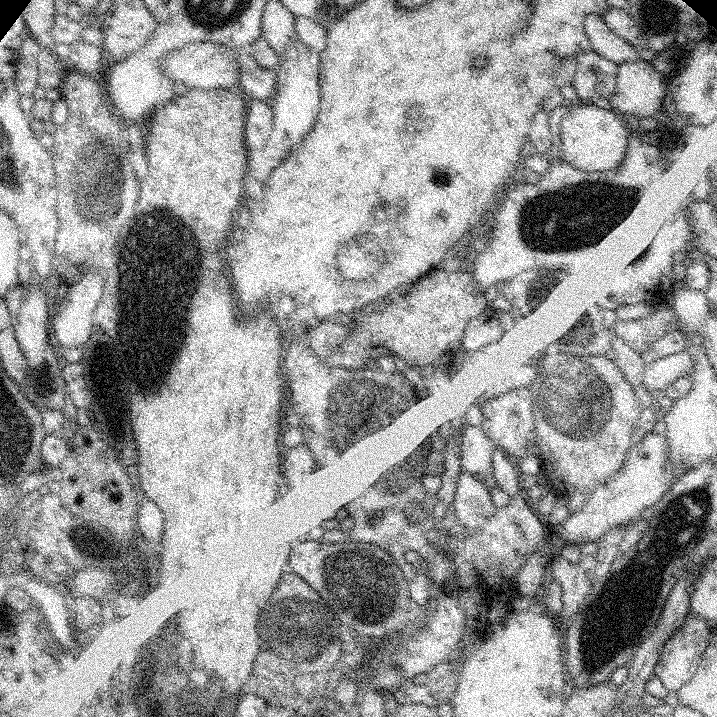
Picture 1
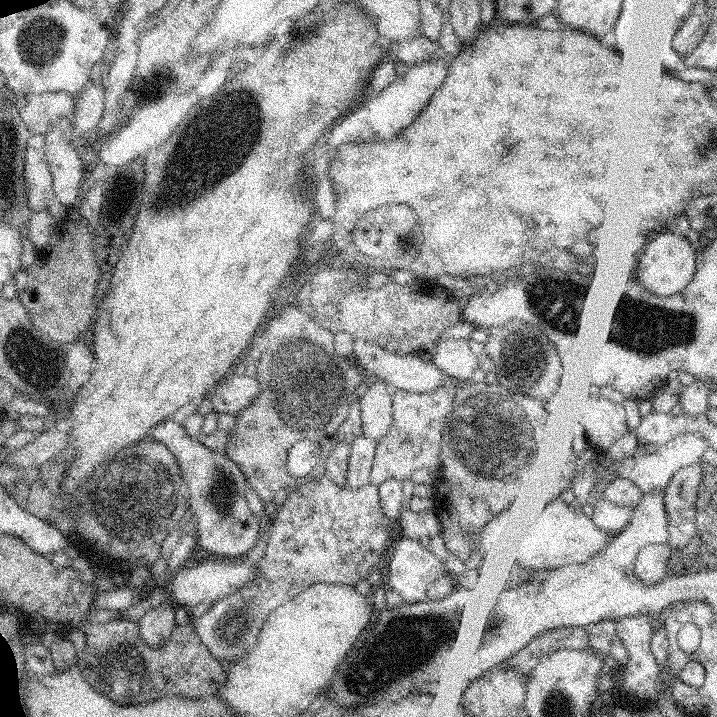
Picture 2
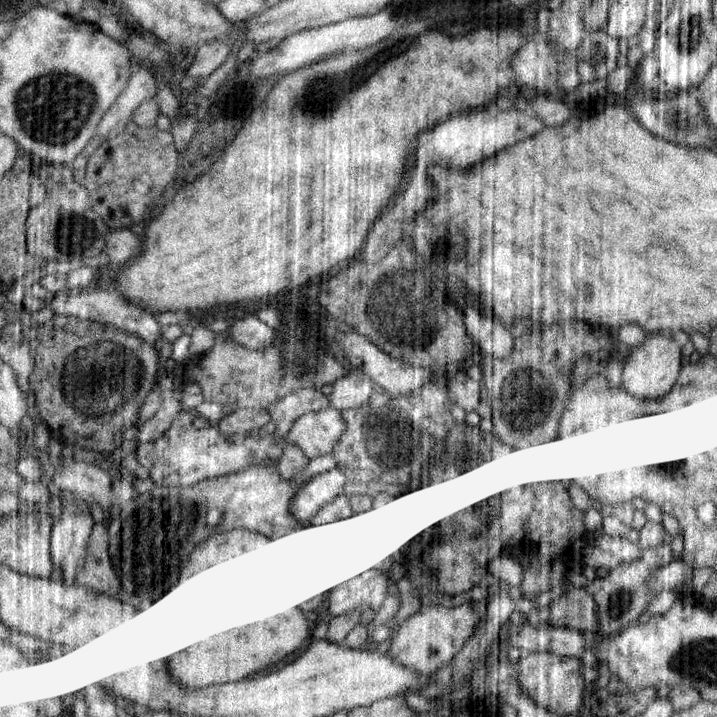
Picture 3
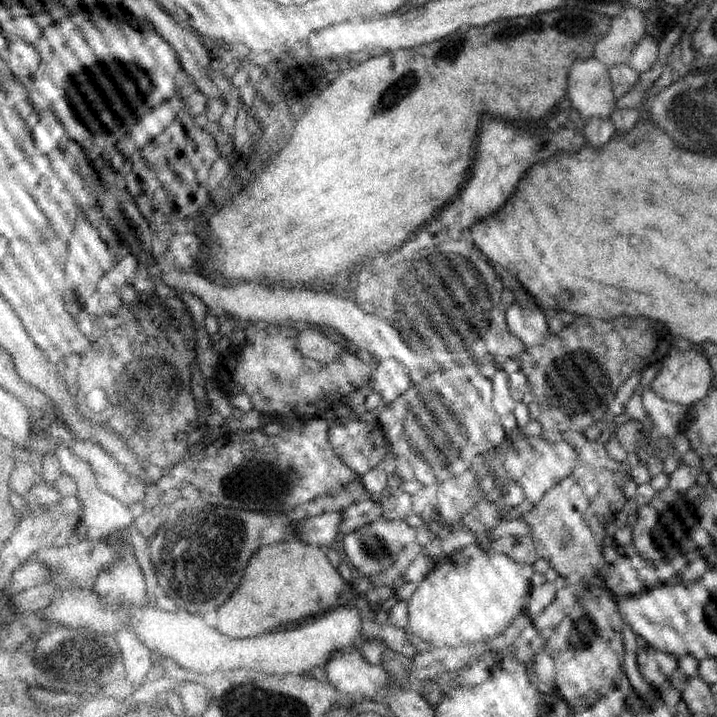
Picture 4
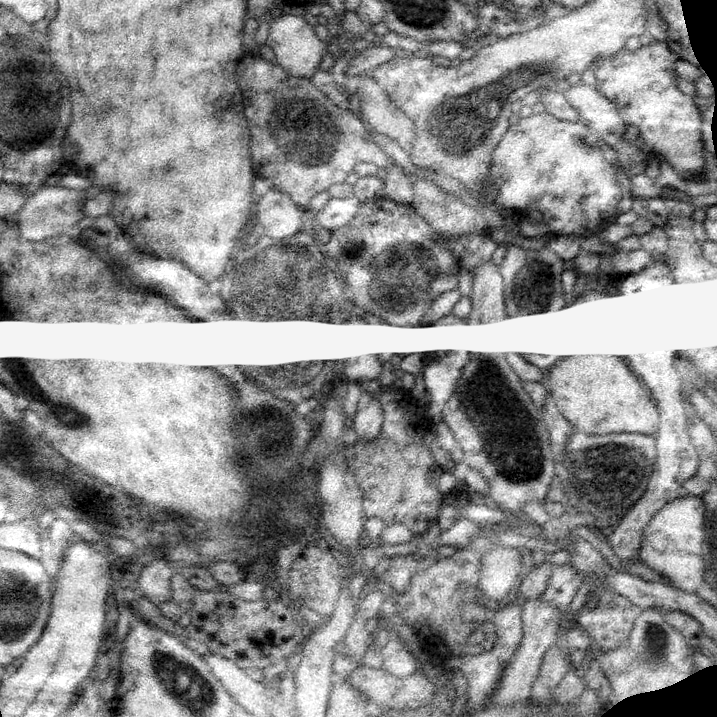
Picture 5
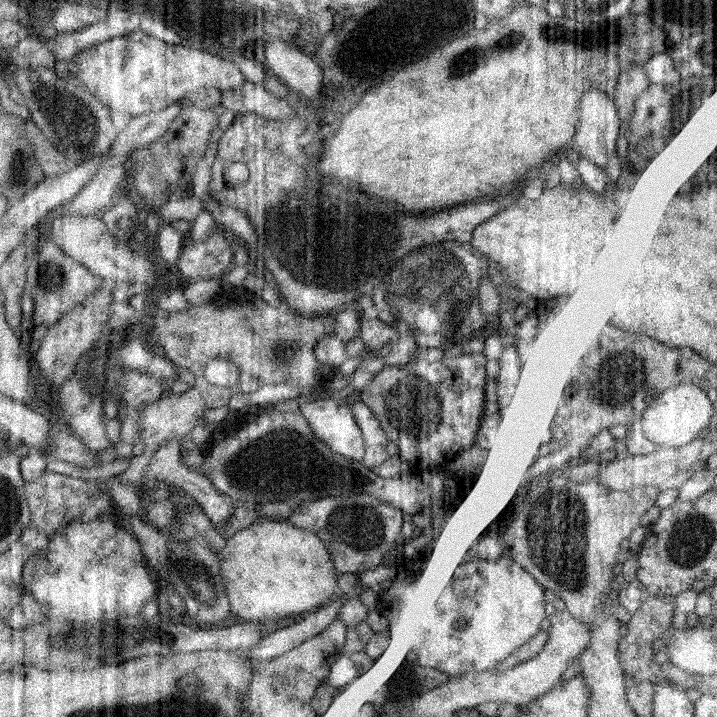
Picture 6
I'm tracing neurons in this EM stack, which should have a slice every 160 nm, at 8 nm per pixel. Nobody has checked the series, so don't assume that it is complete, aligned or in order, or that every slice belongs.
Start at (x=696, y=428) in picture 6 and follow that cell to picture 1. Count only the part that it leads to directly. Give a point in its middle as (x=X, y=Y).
(x=594, y=138)

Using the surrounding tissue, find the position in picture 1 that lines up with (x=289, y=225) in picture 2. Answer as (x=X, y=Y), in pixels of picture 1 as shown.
(x=273, y=299)

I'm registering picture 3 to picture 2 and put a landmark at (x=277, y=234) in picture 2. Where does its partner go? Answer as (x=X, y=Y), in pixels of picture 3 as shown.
(x=339, y=207)

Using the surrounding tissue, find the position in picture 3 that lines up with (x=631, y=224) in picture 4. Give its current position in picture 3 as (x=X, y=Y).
(x=590, y=226)

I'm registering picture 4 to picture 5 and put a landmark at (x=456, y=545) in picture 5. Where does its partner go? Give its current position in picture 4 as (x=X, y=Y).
(x=190, y=401)

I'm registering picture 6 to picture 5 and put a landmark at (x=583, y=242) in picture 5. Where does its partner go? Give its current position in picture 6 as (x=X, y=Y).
(x=377, y=597)

